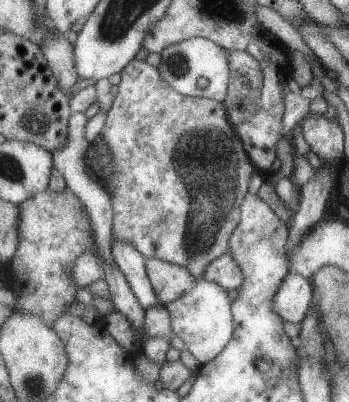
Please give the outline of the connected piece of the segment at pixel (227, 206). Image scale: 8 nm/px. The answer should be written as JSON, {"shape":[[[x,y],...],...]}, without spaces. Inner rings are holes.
{"shape":[[[136,59],[130,61],[121,74],[122,81],[118,85],[118,95],[114,99],[113,107],[105,117],[105,125],[101,132],[101,137],[105,140],[111,160],[109,163],[111,174],[104,189],[110,197],[113,212],[113,241],[115,238],[120,242],[127,242],[144,258],[157,258],[169,262],[171,265],[185,268],[194,279],[201,279],[208,265],[229,251],[229,238],[239,225],[241,219],[239,208],[248,193],[250,178],[254,173],[255,166],[248,158],[240,139],[236,136],[234,127],[229,123],[223,103],[217,103],[207,98],[185,97],[177,93],[162,80],[156,67],[152,67],[144,61],[137,61]]]}

